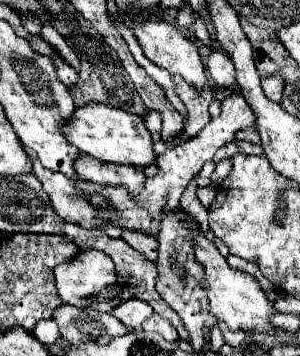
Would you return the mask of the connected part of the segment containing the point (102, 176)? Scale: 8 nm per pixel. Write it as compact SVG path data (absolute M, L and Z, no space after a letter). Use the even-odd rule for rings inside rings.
M80 152L80 156L74 160L74 170L80 180L106 186L122 186L134 196L144 188L144 172L140 166L106 164L104 160L94 160L92 156Z

